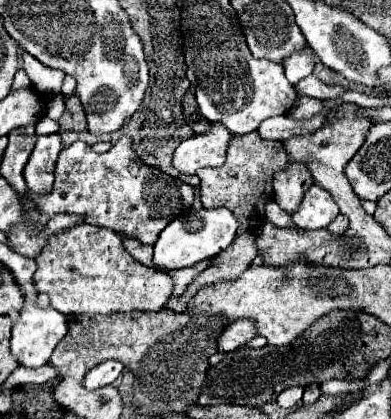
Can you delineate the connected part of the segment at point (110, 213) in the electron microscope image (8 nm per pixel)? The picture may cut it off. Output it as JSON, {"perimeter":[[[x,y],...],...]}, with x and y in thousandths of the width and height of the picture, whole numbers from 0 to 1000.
{"perimeter":[[[309,327],[274,365],[233,360],[217,337],[156,356],[141,399],[141,442],[120,465],[74,461],[69,470],[90,484],[105,508],[95,537],[110,547],[120,527],[146,508],[187,508],[217,518],[217,532],[274,542],[320,566],[340,566],[371,585],[391,585],[432,527],[468,513],[494,484],[494,446],[463,437],[448,422],[422,418],[407,403],[386,403],[361,389],[340,356],[335,332]]]}

